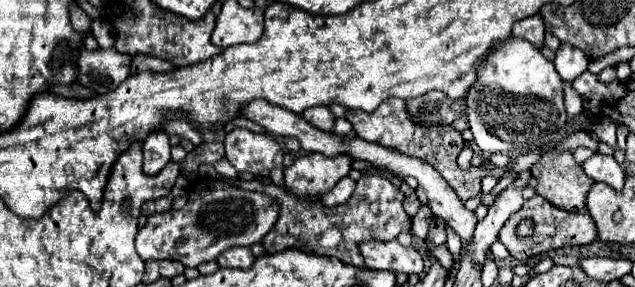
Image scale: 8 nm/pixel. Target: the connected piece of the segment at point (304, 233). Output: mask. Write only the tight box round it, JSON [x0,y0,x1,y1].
[246,173,412,269]

